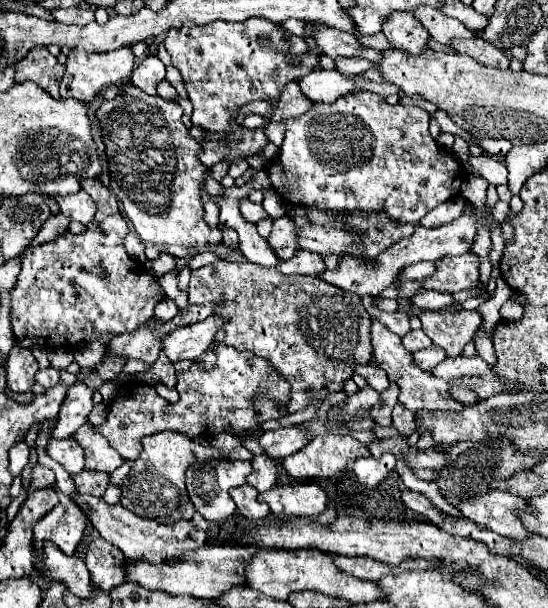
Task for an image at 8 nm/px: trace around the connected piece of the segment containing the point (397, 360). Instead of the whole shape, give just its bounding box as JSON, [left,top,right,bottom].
[371,319,463,411]

